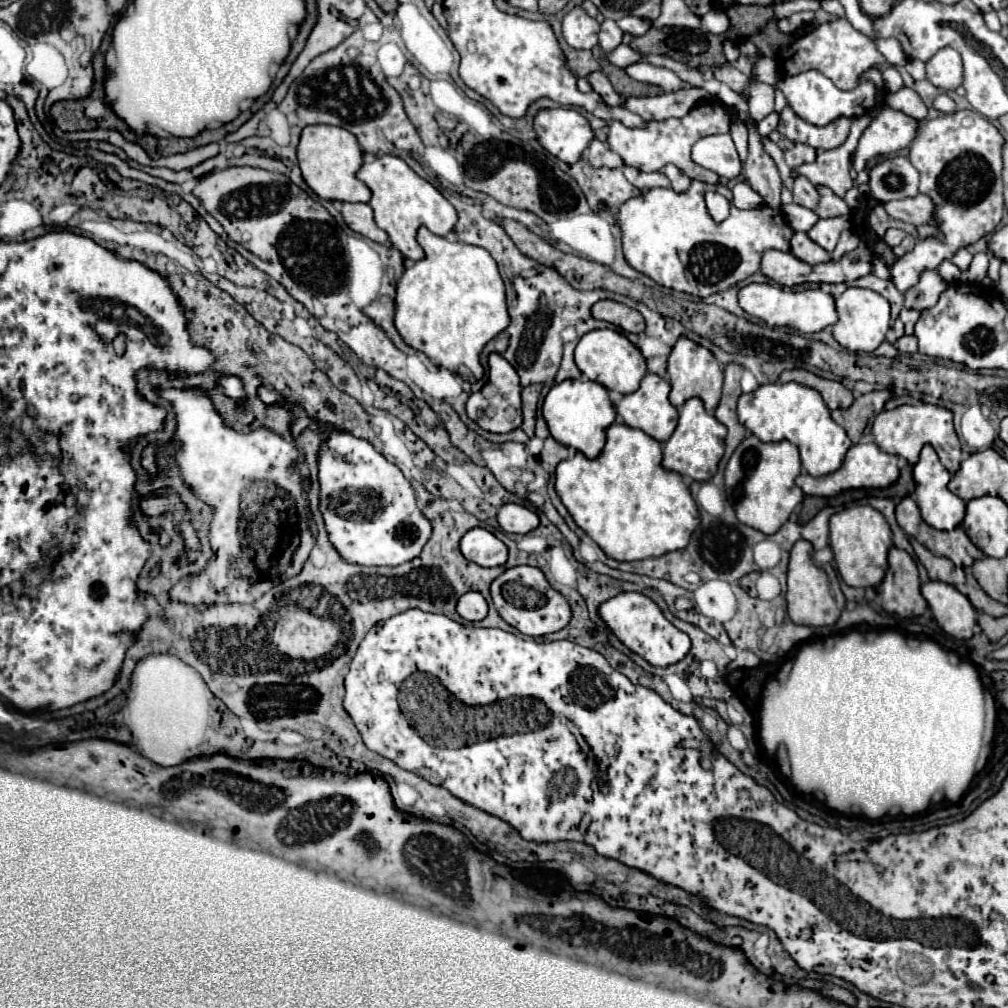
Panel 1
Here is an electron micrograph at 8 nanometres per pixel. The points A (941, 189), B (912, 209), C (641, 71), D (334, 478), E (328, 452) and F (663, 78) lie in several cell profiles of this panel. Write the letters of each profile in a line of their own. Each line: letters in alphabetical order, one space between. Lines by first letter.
A
B
C F
D E

